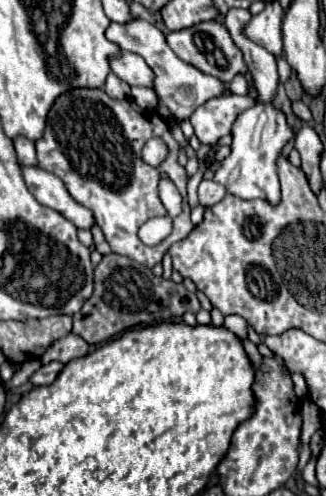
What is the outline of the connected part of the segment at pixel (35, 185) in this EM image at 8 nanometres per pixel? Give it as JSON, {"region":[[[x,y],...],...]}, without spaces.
{"region":[[[23,167],[23,175],[29,191],[41,205],[59,211],[77,229],[91,229],[95,225],[91,209],[85,209],[83,205],[73,201],[73,197],[69,197],[69,191],[57,175],[39,167]]]}

